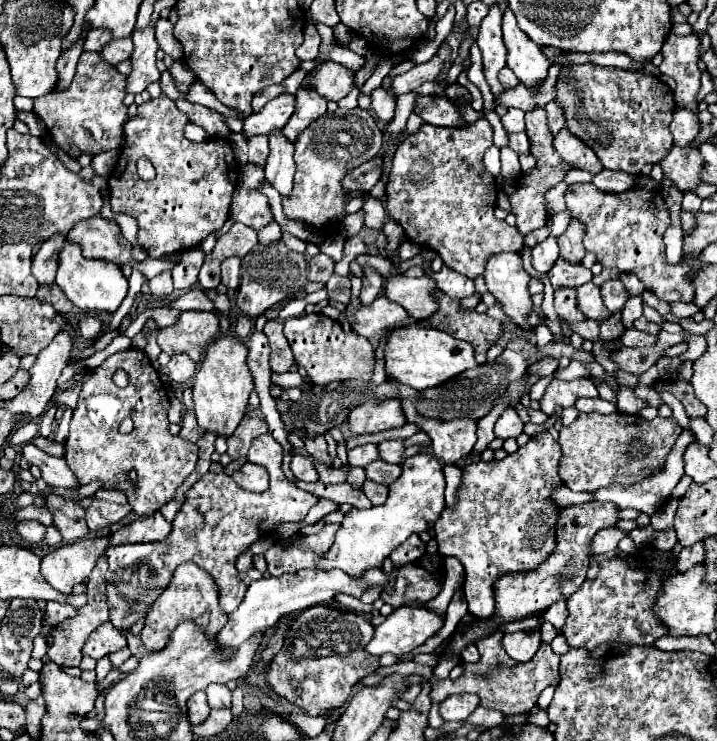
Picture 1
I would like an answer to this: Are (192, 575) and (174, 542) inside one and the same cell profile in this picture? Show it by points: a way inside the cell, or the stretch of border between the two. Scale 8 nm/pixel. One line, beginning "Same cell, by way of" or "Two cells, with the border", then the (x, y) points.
Two cells, with the border (167, 587), (168, 584), (171, 584), (176, 568), (186, 562), (193, 562), (206, 572), (209, 572), (218, 586)

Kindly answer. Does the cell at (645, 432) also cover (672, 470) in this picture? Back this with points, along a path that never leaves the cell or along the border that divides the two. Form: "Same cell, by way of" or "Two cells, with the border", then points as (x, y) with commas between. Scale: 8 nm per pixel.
Two cells, with the border (642, 480), (651, 476), (652, 472), (659, 470), (664, 465), (664, 460), (668, 457), (672, 446), (676, 443), (683, 429)

